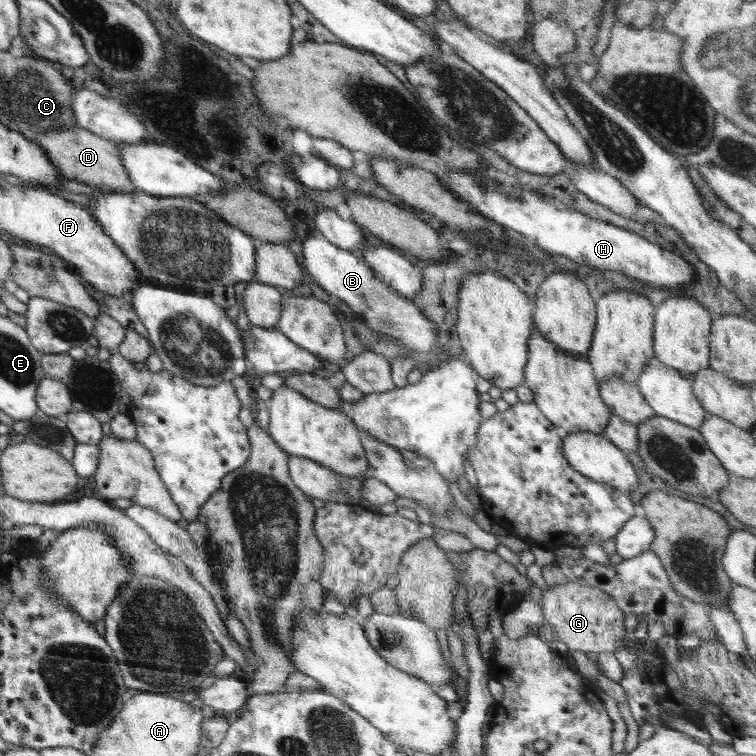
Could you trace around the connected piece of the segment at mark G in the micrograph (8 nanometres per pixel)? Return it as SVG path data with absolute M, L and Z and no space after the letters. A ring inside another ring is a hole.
M567 581L558 587L550 587L542 594L540 607L545 622L555 628L555 639L564 642L570 650L581 650L590 656L599 652L614 653L623 645L625 614L616 601L583 581Z

